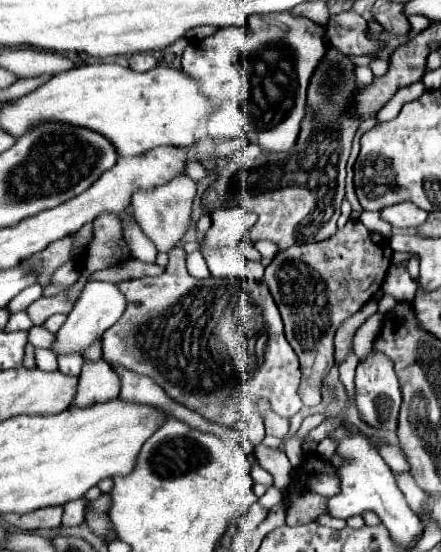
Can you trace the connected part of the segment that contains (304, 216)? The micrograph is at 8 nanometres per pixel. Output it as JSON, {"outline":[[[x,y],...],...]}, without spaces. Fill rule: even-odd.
{"outline":[[[326,48],[324,58],[308,84],[306,114],[294,148],[288,152],[266,152],[264,148],[250,144],[246,150],[236,152],[218,170],[216,182],[204,192],[202,204],[206,214],[216,208],[246,206],[258,214],[250,240],[272,240],[278,248],[288,248],[298,240],[320,242],[330,238],[336,232],[340,204],[344,200],[346,160],[354,134],[360,128],[360,118],[352,112],[354,96],[360,88],[354,68],[350,56],[338,48]],[[330,142],[338,142],[338,146]]]}

